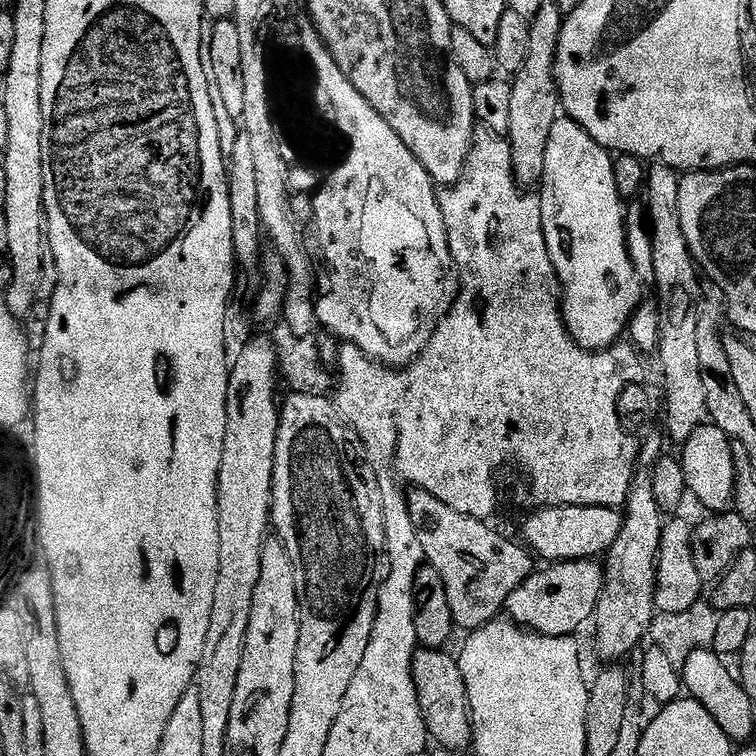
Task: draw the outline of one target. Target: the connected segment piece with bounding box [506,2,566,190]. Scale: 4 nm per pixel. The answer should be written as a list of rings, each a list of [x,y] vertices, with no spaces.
[[[546,2],[542,6],[542,10],[538,10],[536,19],[530,23],[530,58],[526,58],[526,66],[522,66],[522,70],[515,73],[514,79],[511,81],[513,93],[511,95],[510,126],[506,139],[512,155],[512,173],[517,185],[524,190],[535,189],[543,180],[546,170],[546,142],[550,142],[550,129],[554,127],[554,122],[561,119],[562,116],[560,87],[556,81],[556,51],[565,19],[565,13],[560,11],[560,7],[555,2]]]

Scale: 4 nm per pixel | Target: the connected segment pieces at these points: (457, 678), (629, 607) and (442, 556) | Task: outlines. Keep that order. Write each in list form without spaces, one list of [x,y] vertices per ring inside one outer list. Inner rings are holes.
[[[420,648],[412,657],[412,677],[428,735],[444,748],[468,748],[472,742],[472,711],[459,659],[448,650]]]
[[[640,470],[635,473],[632,482],[632,491],[628,494],[628,503],[623,509],[623,524],[618,540],[607,550],[603,561],[604,585],[602,594],[598,598],[594,625],[596,624],[596,652],[604,662],[620,662],[628,658],[635,648],[641,647],[644,635],[652,624],[652,619],[658,616],[656,611],[656,559],[660,553],[660,539],[665,521],[658,502],[654,502],[652,477],[647,471]]]
[[[412,488],[407,493],[408,513],[410,522],[418,534],[418,542],[422,542],[422,550],[427,567],[438,570],[442,574],[442,582],[446,582],[446,599],[450,602],[452,623],[457,629],[475,630],[486,626],[491,620],[497,619],[505,611],[510,594],[518,586],[526,582],[534,571],[534,556],[523,543],[515,544],[508,536],[495,532],[491,523],[470,518],[466,514],[458,514],[458,510],[450,510],[446,502],[434,498],[421,488]]]

